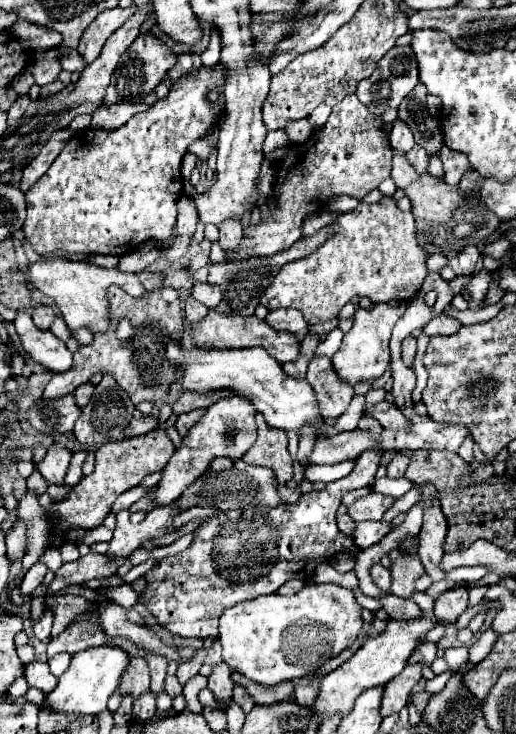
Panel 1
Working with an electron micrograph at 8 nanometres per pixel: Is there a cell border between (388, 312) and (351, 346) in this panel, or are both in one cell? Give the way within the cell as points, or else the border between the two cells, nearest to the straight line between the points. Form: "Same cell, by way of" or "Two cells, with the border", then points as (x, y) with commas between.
Same cell, by way of (372, 328)

